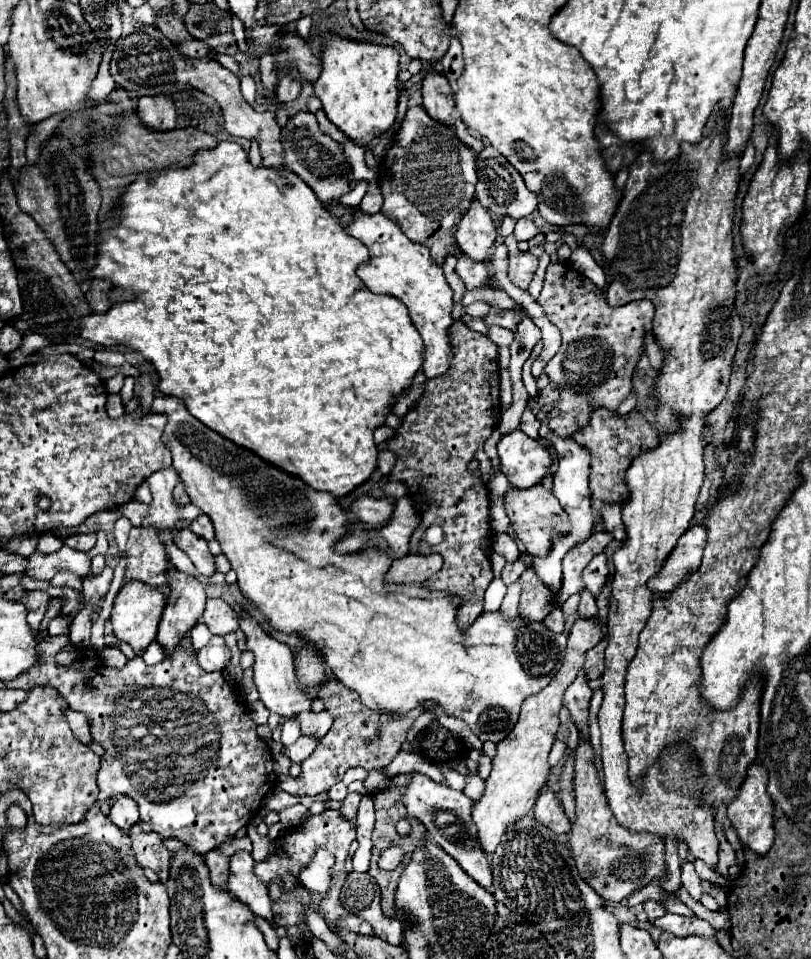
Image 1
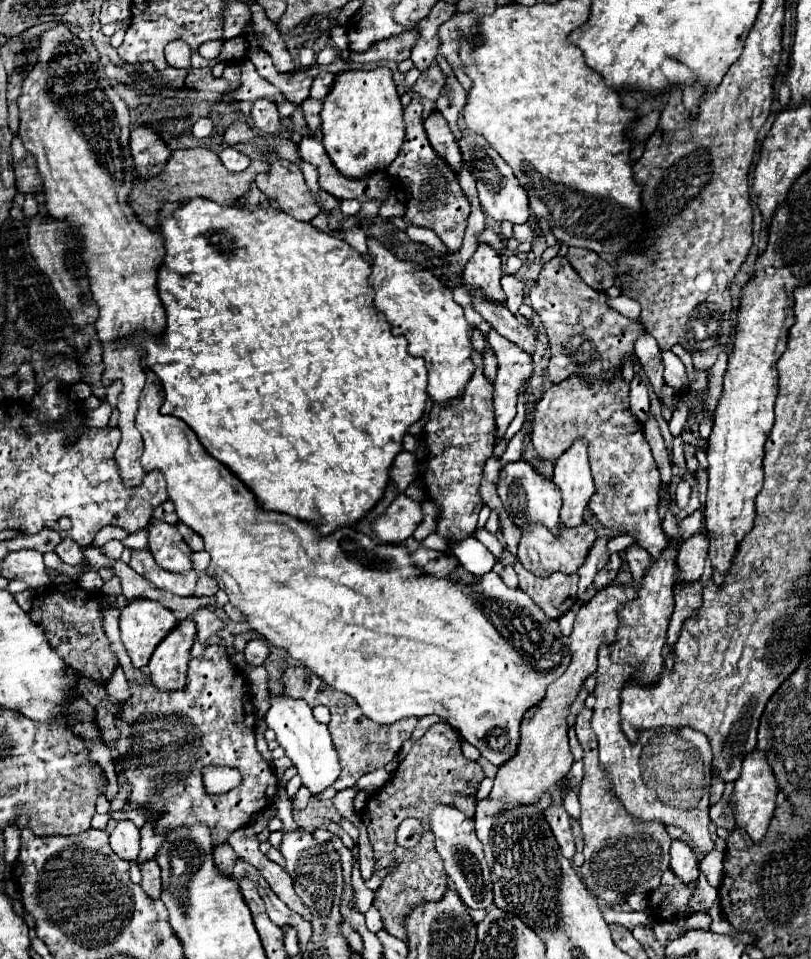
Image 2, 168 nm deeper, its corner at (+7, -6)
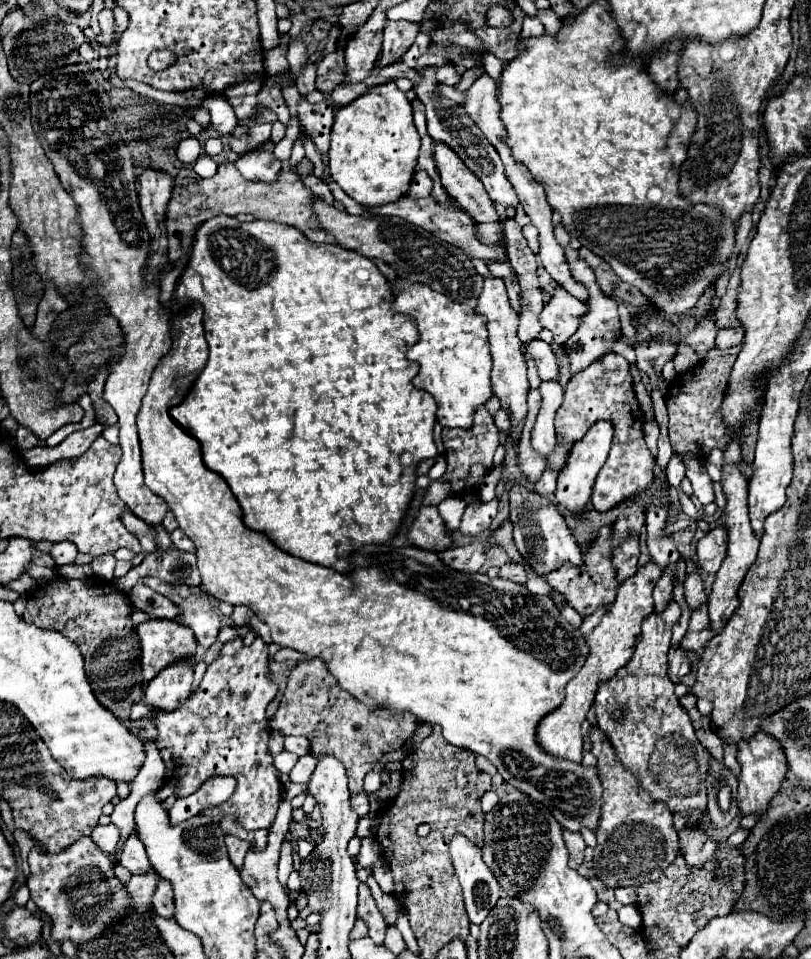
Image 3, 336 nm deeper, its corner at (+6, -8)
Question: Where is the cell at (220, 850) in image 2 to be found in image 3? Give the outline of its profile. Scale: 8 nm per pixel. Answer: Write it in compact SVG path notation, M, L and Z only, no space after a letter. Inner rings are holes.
M228 835L228 837L226 837L226 847L228 847L228 855L230 855L232 863L240 869L240 867L244 865L244 857L246 857L246 853L250 851L252 843L250 843L250 841L244 841L244 839L238 839L238 837Z

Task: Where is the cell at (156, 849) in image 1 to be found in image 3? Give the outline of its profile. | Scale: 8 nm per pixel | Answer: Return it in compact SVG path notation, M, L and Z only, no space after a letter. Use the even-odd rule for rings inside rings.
M162 879L156 887L156 893L154 893L154 911L156 915L160 917L174 917L174 893L170 889L170 883L166 879Z

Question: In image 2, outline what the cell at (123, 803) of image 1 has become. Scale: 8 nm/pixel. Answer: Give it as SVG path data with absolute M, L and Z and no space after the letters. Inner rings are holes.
M117 821L117 827L109 833L111 849L125 861L135 861L139 855L139 829L133 821Z

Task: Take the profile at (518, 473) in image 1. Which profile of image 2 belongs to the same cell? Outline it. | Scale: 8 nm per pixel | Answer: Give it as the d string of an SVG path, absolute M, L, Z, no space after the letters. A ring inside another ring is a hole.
M519 459L519 461L503 465L501 471L499 471L497 493L499 493L499 497L505 505L505 511L513 517L513 521L517 525L543 523L553 533L557 533L557 529L559 529L559 509L561 509L561 491L557 491L557 485L551 479L537 473L537 469L529 461Z

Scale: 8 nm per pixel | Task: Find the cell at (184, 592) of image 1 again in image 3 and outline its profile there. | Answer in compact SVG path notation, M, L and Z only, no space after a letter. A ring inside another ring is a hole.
M188 661L176 663L160 671L156 679L152 679L146 685L144 701L148 709L160 709L160 711L174 711L182 701L190 697L192 691L192 667Z

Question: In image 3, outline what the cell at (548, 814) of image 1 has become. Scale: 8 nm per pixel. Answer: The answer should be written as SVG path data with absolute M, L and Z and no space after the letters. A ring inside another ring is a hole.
M564 829L564 841L566 841L566 847L570 851L570 867L572 869L578 869L584 861L584 849L586 849L586 843L582 839L580 833L570 833L568 829Z

